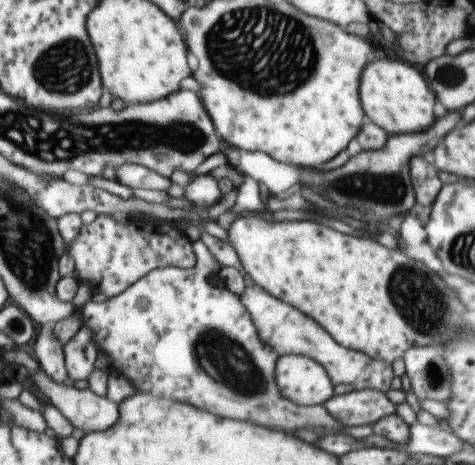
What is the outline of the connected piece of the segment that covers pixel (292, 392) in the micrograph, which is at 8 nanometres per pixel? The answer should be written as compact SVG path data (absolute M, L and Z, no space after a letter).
M282 355L274 367L282 398L298 406L323 405L334 392L328 373L306 355Z

